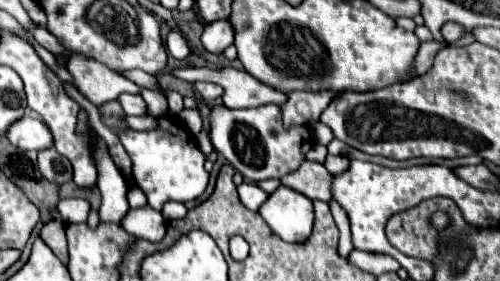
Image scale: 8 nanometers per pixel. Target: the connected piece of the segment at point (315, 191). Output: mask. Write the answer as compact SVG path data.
M304 160L298 170L294 170L290 176L282 178L282 184L290 186L292 190L302 192L310 200L324 200L324 202L328 202L332 198L330 178L332 178L330 172L322 164Z

